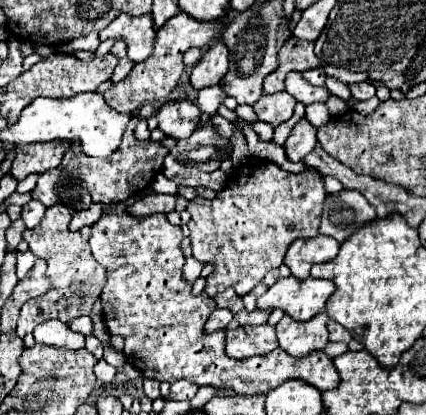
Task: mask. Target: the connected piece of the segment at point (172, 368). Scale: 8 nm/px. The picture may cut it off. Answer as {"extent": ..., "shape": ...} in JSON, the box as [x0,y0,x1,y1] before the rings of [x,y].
{"extent":[91,203,339,395],"shape":[[[115,203],[109,213],[105,213],[91,229],[91,251],[93,257],[105,267],[107,271],[107,283],[101,293],[103,301],[103,317],[109,333],[121,335],[125,339],[125,357],[149,379],[157,381],[169,381],[175,383],[179,379],[187,379],[199,387],[211,385],[215,389],[233,389],[237,395],[267,395],[273,387],[279,387],[281,383],[289,379],[301,379],[309,385],[313,385],[319,391],[329,391],[337,387],[339,375],[333,367],[333,361],[323,351],[313,351],[311,355],[297,359],[289,353],[281,351],[277,347],[265,357],[249,357],[245,361],[237,361],[225,355],[225,331],[217,331],[211,335],[205,335],[205,321],[209,319],[211,311],[215,309],[215,301],[209,299],[205,293],[193,297],[191,285],[183,281],[181,269],[185,263],[183,251],[181,251],[181,227],[171,225],[163,213],[151,215],[151,217],[131,217],[125,211],[125,203]]]}

